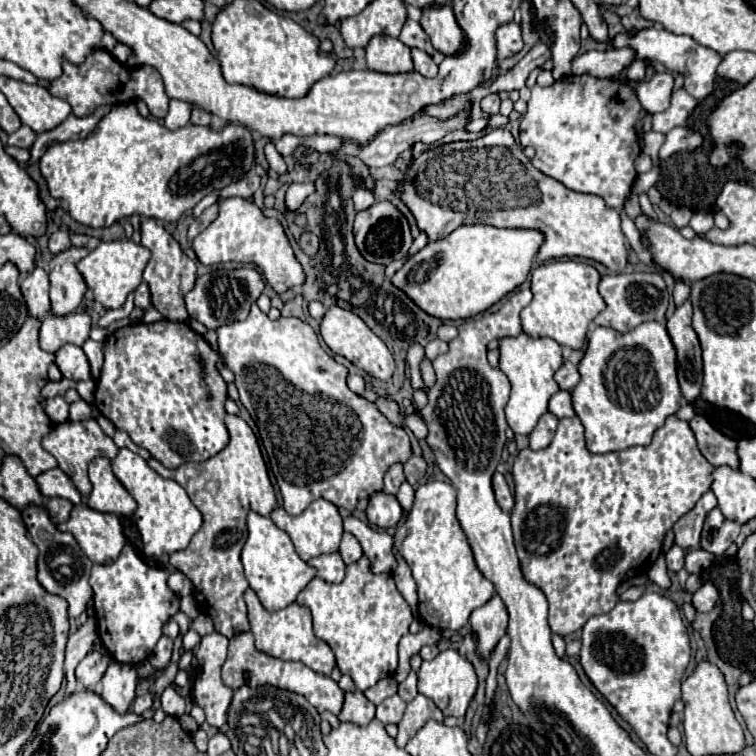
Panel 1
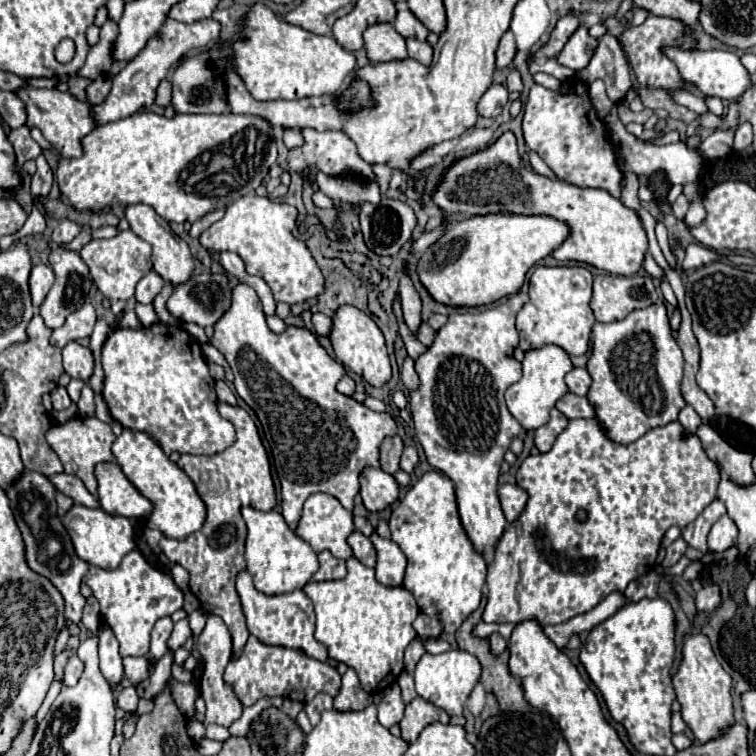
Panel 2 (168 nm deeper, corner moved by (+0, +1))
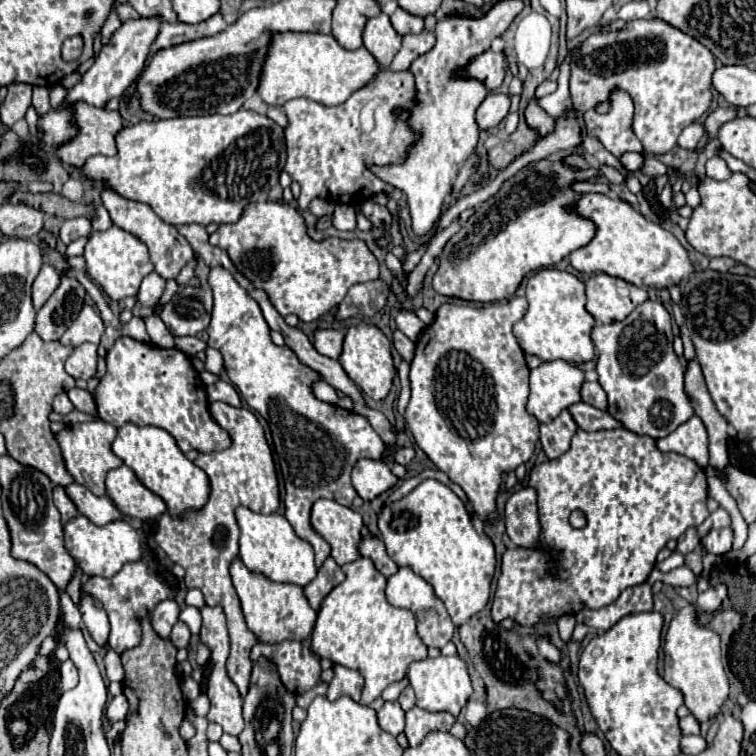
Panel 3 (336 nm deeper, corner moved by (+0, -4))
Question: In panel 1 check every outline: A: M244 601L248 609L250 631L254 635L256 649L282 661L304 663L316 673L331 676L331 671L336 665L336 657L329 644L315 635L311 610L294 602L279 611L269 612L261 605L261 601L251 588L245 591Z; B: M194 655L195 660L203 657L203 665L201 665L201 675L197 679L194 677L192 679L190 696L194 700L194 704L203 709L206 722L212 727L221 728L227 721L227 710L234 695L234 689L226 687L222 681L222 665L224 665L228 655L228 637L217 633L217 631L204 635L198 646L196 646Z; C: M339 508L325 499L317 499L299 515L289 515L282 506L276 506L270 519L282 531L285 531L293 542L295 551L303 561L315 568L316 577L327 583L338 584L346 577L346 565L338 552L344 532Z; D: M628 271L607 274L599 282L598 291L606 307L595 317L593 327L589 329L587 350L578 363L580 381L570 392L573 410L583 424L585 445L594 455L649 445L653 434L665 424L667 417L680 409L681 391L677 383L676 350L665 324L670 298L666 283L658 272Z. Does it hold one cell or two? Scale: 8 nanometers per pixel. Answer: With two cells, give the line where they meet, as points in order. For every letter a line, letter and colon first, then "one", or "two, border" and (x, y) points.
A: one
B: one
C: two, border (337, 552), (333, 551), (312, 556), (307, 561)
D: two, border (664, 323), (656, 320), (644, 321), (629, 332), (620, 332), (608, 326), (593, 326)

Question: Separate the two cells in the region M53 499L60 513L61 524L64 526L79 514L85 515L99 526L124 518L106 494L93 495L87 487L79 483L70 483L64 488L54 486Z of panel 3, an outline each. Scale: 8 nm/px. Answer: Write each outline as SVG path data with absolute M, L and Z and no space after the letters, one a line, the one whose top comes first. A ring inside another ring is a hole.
M70 483L64 488L66 495L73 501L79 513L88 517L95 525L101 526L124 518L106 494L93 495L87 487L79 483Z
M54 486L53 499L55 507L57 507L60 513L62 525L65 526L68 521L80 514L77 507L73 504L73 501L71 501L68 495L66 495L65 488L63 488L63 486Z

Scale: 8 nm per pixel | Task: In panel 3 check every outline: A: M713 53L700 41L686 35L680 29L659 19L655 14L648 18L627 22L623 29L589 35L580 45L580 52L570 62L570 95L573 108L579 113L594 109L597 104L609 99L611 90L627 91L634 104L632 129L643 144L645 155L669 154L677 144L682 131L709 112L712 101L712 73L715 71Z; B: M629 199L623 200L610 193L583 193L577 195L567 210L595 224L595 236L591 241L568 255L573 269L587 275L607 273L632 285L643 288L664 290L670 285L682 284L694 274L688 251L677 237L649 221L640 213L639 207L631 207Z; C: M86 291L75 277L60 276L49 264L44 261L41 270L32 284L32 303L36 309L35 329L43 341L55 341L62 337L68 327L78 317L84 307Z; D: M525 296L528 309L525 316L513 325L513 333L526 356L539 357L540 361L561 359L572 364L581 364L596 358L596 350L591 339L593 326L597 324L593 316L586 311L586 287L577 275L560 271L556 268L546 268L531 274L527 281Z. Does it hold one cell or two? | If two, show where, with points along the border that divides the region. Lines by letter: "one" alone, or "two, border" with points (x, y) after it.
A: one
B: one
C: two, border (60, 276), (58, 284), (38, 311)
D: one

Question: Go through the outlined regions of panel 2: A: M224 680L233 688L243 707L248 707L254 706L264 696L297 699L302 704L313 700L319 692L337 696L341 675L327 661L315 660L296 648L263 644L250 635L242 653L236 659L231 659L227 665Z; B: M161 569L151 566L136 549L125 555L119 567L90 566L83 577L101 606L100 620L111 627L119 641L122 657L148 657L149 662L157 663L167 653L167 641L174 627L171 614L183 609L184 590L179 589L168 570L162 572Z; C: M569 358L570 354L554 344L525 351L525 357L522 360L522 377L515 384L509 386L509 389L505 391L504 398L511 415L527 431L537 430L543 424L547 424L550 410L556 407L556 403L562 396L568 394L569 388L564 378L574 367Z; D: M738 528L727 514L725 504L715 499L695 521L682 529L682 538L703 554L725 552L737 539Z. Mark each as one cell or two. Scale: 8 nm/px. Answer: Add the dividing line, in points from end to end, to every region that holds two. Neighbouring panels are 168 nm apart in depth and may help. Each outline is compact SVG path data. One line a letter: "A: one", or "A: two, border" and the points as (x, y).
A: one
B: two, border (170, 617), (164, 615), (153, 625), (149, 634), (148, 656)
C: one
D: two, border (726, 513), (709, 529), (707, 546), (712, 551)

